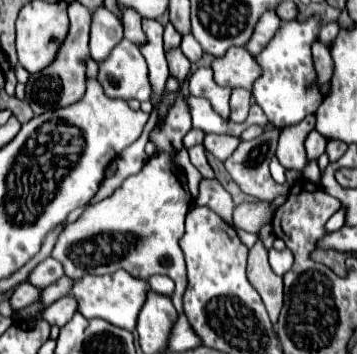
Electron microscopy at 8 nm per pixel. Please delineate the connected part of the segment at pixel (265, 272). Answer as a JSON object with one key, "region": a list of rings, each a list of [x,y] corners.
{"region":[[[257,241],[255,247],[249,251],[246,273],[247,279],[263,299],[267,313],[271,317],[271,323],[275,325],[283,305],[283,279],[271,271],[267,263],[267,251],[261,241]]]}

